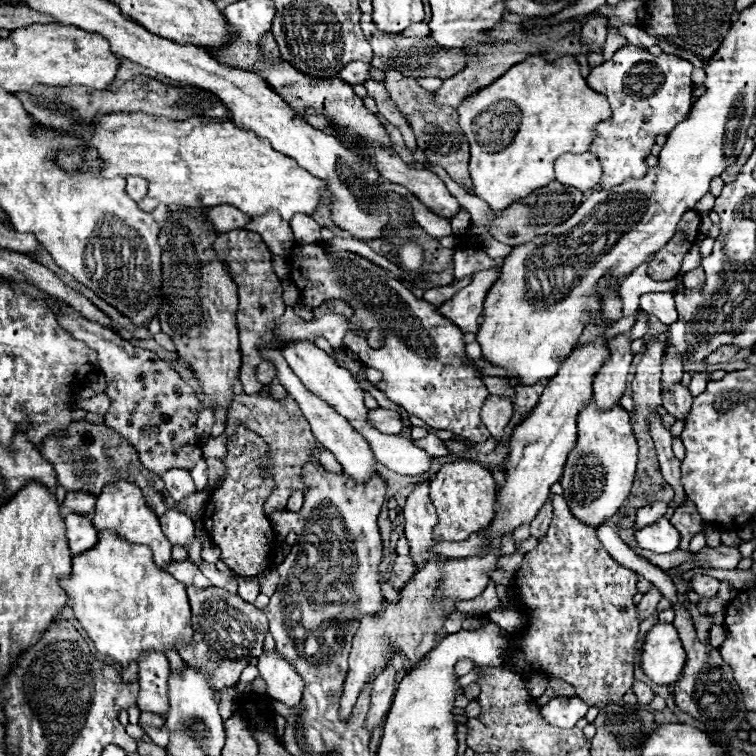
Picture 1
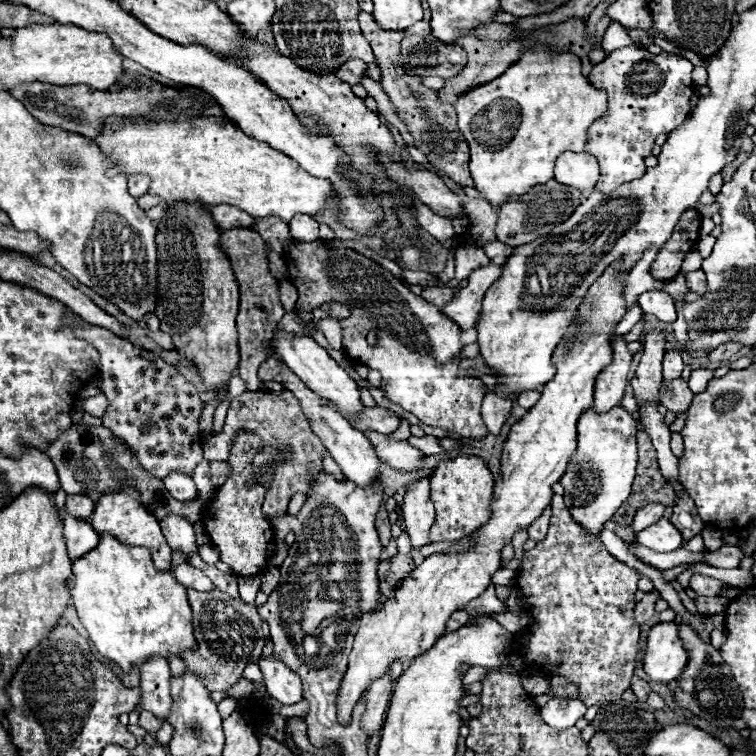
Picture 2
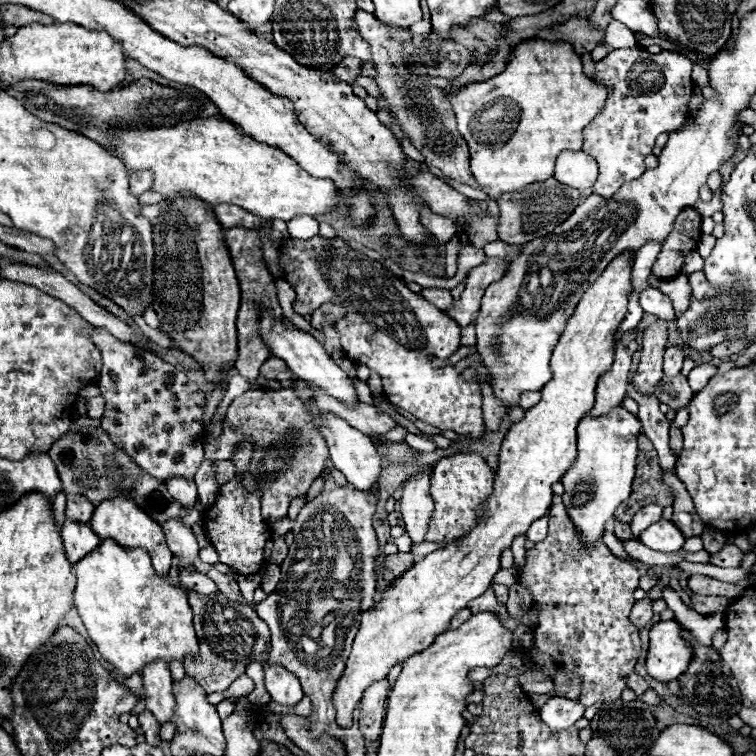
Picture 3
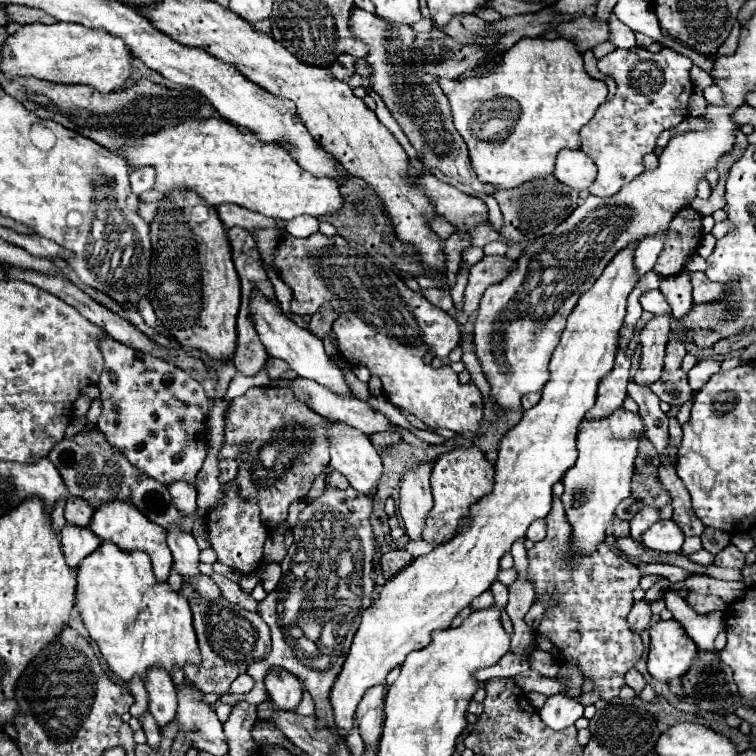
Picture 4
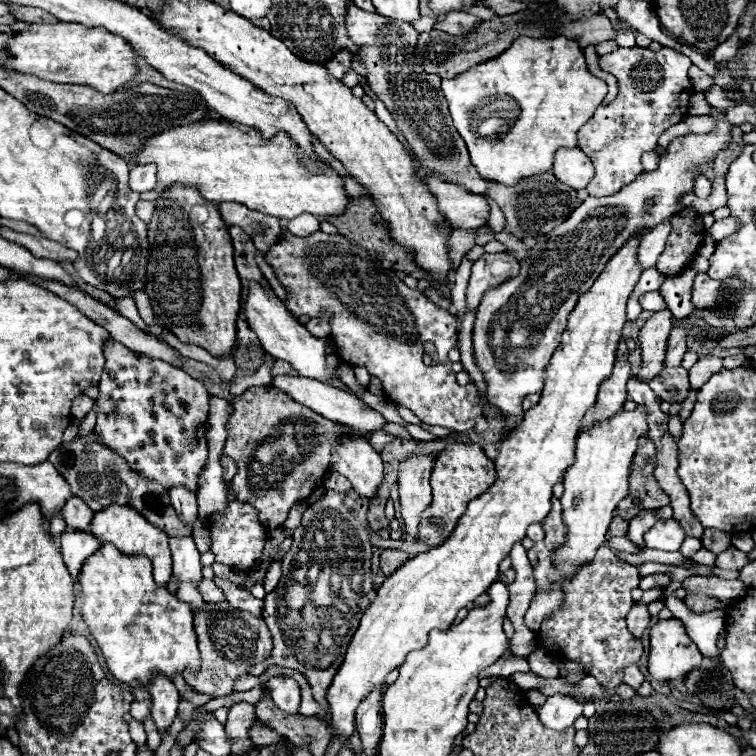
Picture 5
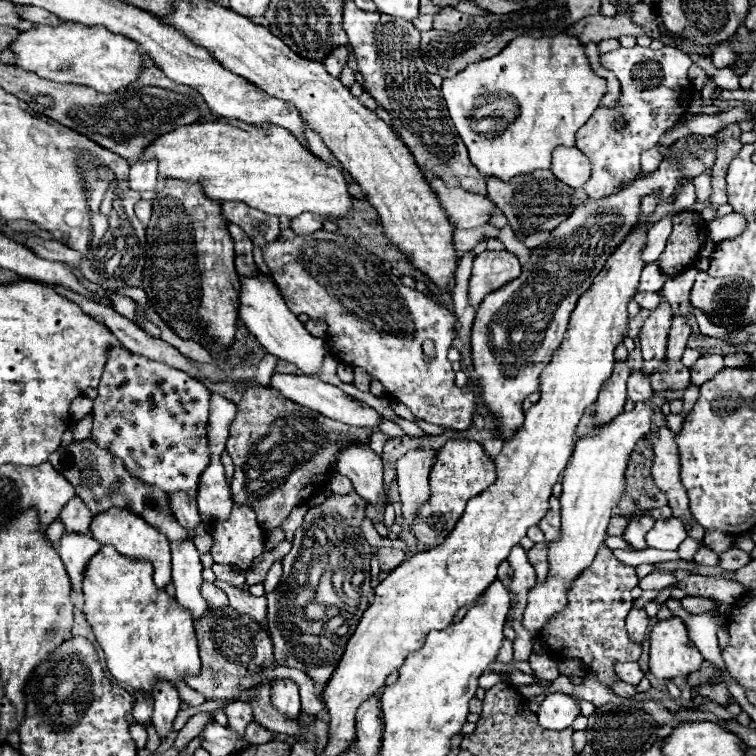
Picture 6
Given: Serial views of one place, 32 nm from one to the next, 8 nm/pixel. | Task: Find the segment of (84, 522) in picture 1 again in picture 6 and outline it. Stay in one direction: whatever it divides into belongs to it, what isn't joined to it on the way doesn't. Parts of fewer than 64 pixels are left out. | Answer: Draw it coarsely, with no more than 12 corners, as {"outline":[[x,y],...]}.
{"outline":[[64,534],[58,554],[72,592],[82,592],[86,566],[100,548],[90,536]]}

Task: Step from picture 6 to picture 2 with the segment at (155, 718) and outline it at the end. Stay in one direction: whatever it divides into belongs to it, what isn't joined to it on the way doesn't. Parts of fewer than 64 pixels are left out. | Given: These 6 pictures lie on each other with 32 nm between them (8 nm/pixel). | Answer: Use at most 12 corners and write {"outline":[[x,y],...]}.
{"outline":[[166,658],[140,666],[140,704],[160,720],[172,710]]}

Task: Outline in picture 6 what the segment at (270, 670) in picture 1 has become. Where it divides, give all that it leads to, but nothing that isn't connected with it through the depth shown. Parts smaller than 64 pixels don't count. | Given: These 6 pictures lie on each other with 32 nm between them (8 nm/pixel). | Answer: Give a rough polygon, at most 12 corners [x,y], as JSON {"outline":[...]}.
{"outline":[[272,680],[272,704],[288,720],[300,716],[298,686]]}

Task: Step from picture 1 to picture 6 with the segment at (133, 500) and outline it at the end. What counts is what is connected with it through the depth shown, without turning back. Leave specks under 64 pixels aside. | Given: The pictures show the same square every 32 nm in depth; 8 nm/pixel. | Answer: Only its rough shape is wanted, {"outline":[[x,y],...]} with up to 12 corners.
{"outline":[[132,510],[96,514],[90,534],[170,584],[170,544]]}

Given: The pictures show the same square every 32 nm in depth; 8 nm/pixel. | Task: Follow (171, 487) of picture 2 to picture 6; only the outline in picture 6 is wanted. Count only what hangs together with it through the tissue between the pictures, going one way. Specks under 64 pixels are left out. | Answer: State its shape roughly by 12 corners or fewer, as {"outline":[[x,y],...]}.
{"outline":[[186,494],[172,496],[174,516],[188,530],[192,540],[196,526],[202,522]]}

